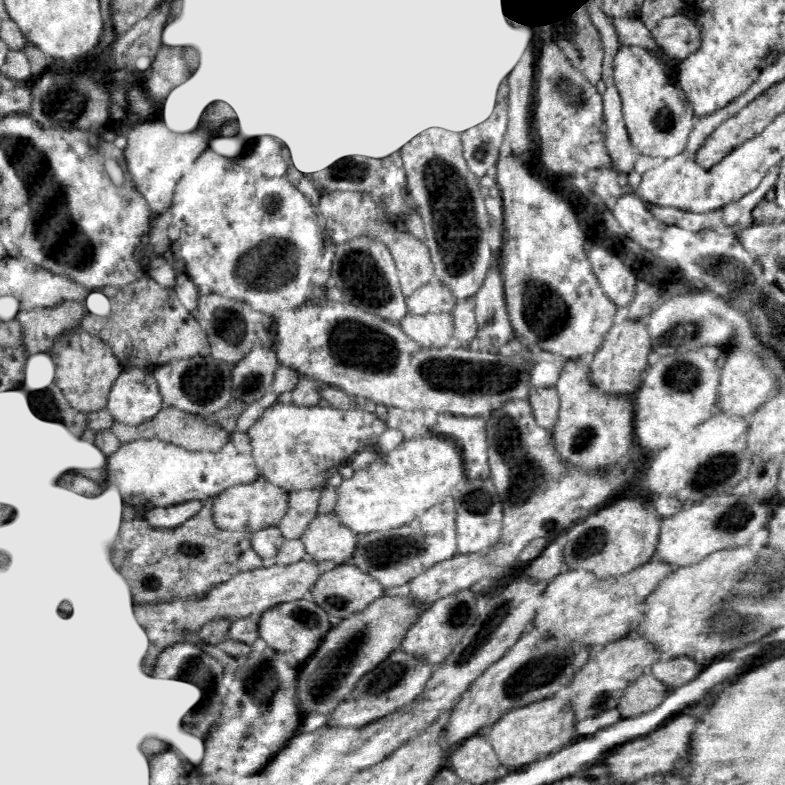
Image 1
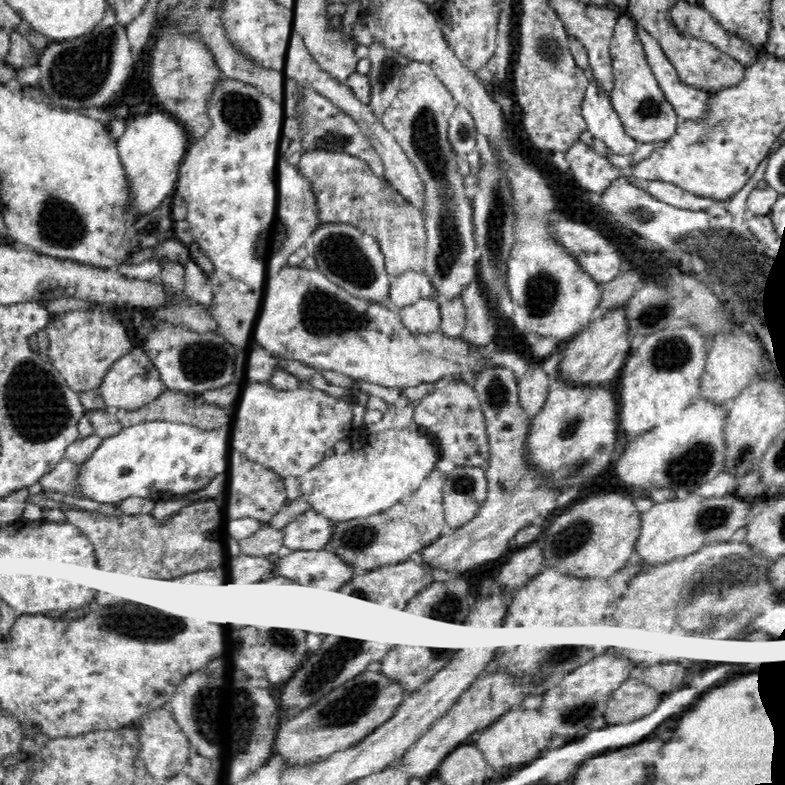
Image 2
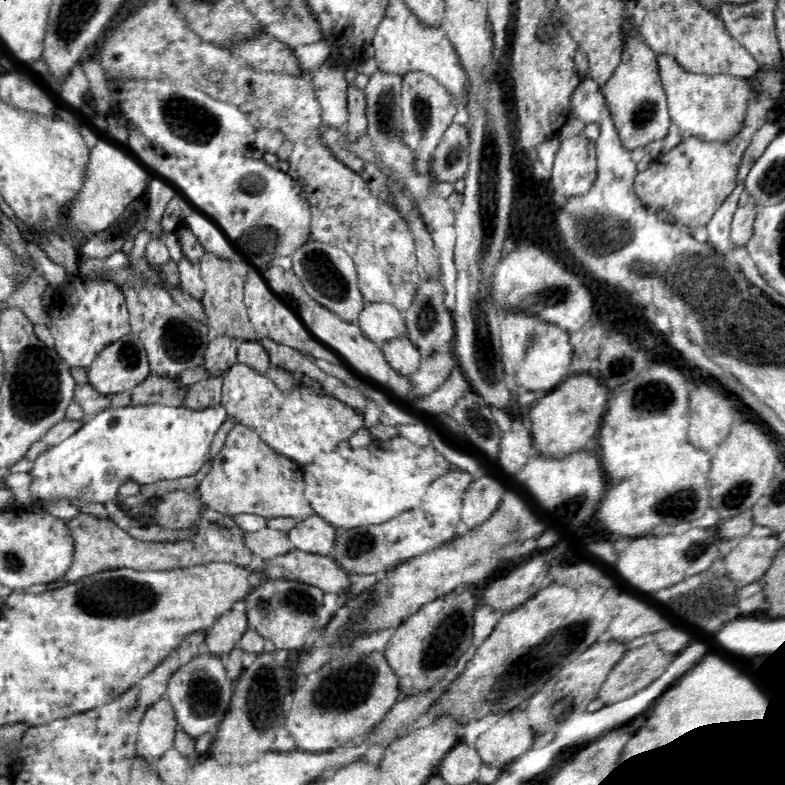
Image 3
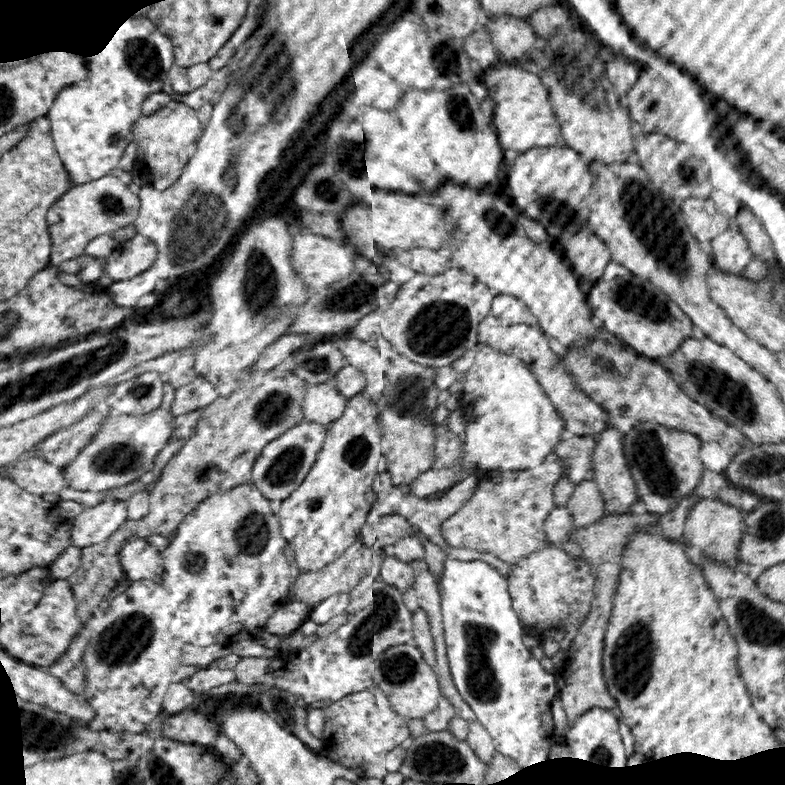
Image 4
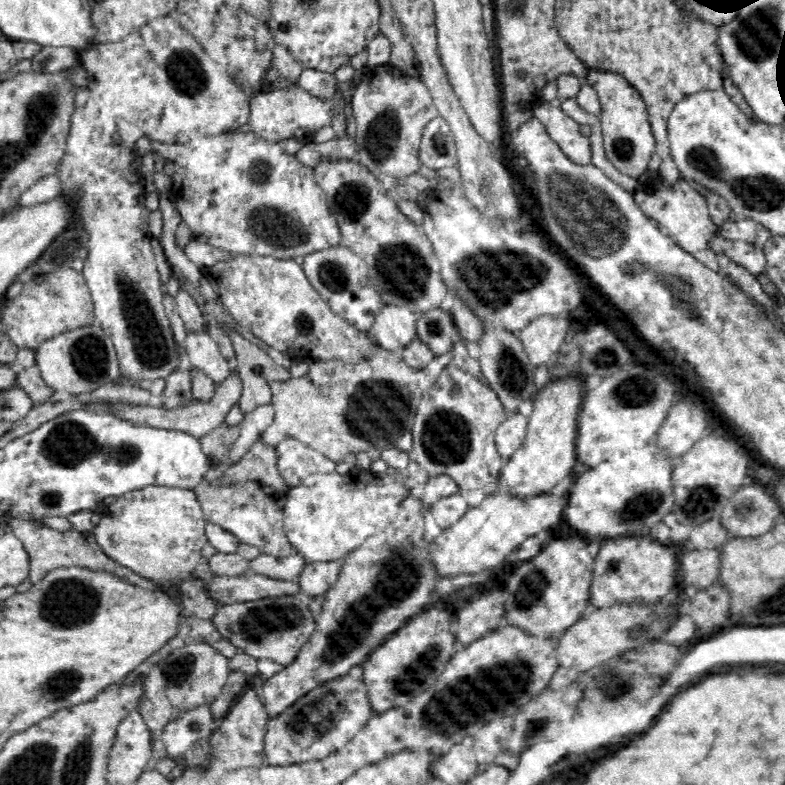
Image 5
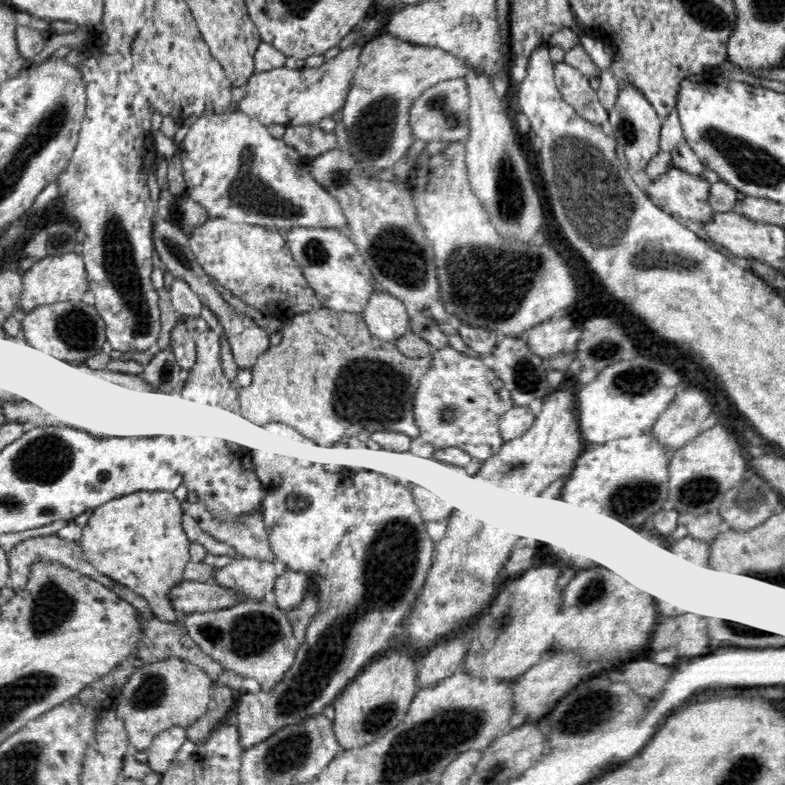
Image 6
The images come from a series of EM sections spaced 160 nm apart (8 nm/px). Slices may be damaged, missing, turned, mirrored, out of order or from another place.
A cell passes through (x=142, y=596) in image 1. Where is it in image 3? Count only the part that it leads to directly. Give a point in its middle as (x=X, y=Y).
(x=99, y=545)

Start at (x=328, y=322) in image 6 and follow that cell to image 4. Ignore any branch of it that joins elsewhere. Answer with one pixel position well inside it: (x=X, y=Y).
(x=408, y=442)

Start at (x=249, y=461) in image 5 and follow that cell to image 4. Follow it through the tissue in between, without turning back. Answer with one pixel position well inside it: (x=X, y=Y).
(x=427, y=513)

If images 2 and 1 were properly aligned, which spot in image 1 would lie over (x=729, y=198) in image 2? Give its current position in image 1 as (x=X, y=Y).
(x=730, y=220)

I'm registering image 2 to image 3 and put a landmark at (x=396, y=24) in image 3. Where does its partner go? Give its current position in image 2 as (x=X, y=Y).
(x=387, y=5)

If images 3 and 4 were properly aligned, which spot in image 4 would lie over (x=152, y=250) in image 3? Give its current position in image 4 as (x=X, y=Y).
(x=300, y=657)

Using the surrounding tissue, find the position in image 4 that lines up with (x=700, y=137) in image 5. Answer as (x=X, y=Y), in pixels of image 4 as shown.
(x=98, y=140)

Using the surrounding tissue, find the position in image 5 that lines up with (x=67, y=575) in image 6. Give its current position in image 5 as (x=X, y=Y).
(x=76, y=564)

